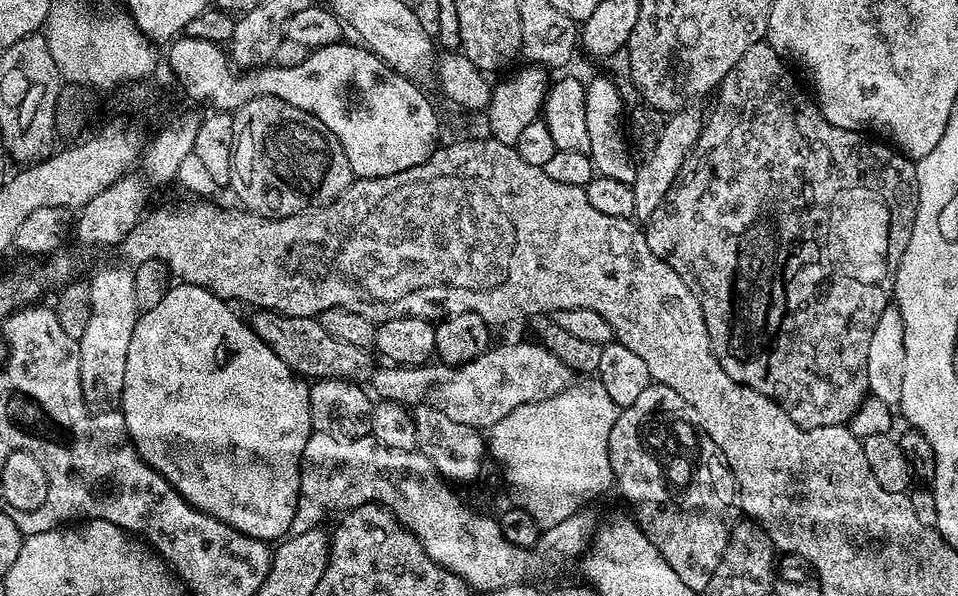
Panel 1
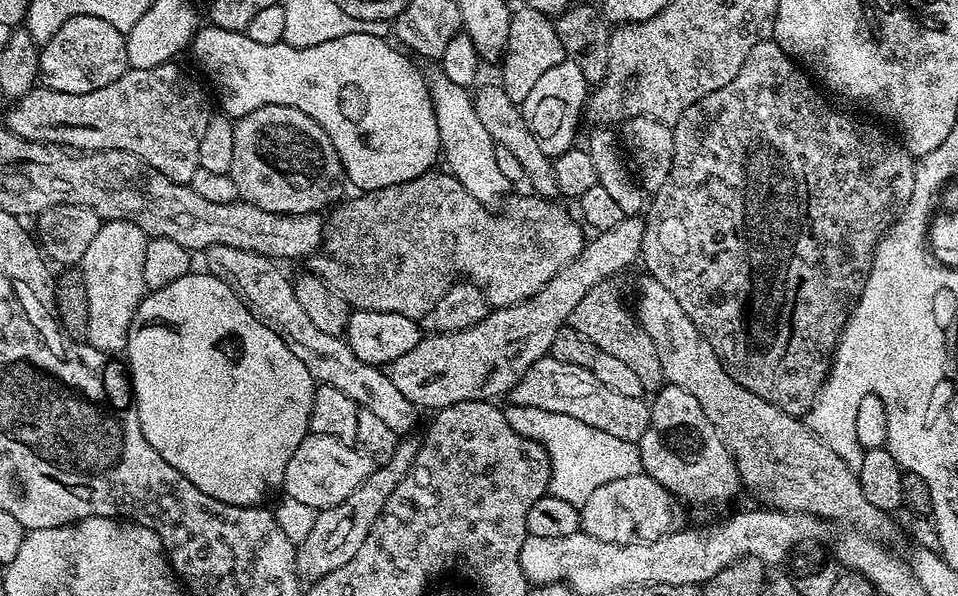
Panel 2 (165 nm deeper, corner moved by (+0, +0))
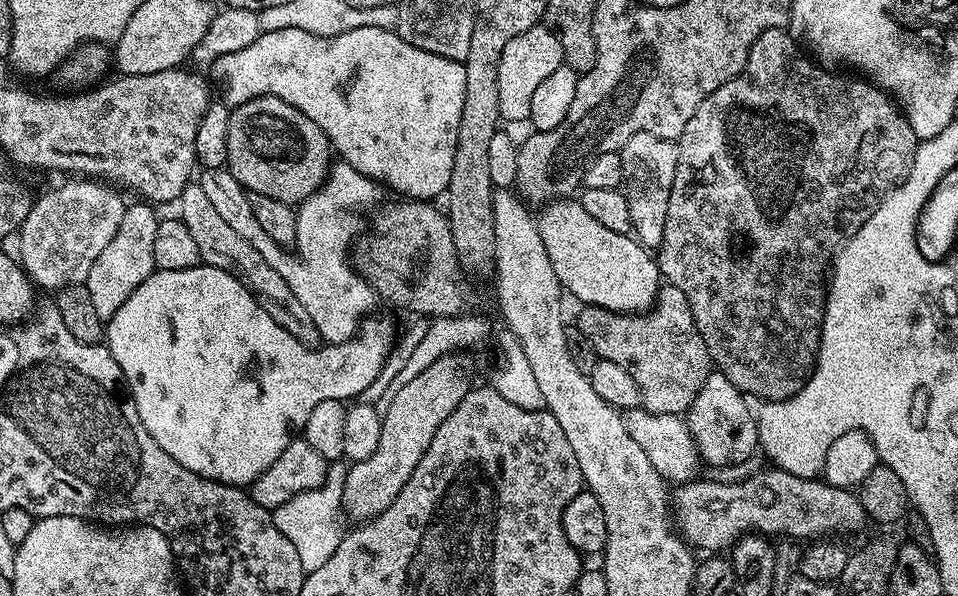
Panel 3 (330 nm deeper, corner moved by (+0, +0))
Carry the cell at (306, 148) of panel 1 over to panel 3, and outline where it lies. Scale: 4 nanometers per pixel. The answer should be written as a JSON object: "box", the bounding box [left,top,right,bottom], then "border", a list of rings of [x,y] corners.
{"box":[226,96,334,206],"border":[[[259,96],[231,109],[226,167],[248,192],[299,206],[321,188],[333,163],[334,152],[326,134],[282,98]]]}

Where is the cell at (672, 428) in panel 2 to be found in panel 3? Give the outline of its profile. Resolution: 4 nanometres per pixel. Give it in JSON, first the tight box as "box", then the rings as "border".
{"box":[686,370,757,468],"border":[[[718,370],[709,372],[702,390],[698,390],[686,413],[688,429],[705,465],[724,468],[727,464],[740,464],[751,458],[752,451],[757,451],[756,417],[753,409],[748,409],[747,403],[749,401],[744,393],[737,390],[730,378]]]}

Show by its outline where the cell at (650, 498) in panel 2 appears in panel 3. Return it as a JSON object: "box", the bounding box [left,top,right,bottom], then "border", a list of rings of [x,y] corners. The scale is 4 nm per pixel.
{"box":[670,466,866,554],"border":[[[775,466],[769,469],[749,480],[732,480],[729,484],[697,478],[679,485],[670,496],[670,512],[679,535],[693,549],[705,548],[705,553],[720,554],[745,534],[785,532],[788,536],[824,538],[832,534],[828,532],[852,532],[866,524],[864,508],[855,491],[835,488],[822,478],[807,480]]]}

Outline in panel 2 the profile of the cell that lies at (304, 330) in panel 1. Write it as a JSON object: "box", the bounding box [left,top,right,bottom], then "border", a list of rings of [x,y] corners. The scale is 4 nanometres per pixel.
{"box":[386,216,645,410],"border":[[[627,216],[618,226],[610,230],[599,232],[585,243],[583,250],[575,260],[571,260],[565,268],[558,270],[556,277],[542,286],[538,294],[534,294],[529,300],[523,300],[521,304],[512,304],[509,308],[492,308],[482,322],[470,326],[461,332],[436,332],[432,336],[425,335],[409,350],[402,354],[402,358],[394,358],[394,362],[387,365],[386,371],[390,382],[398,386],[403,396],[416,405],[417,409],[432,408],[439,410],[446,406],[454,406],[454,402],[466,402],[467,400],[490,400],[495,401],[496,396],[507,397],[512,388],[534,362],[538,362],[543,356],[552,351],[554,334],[558,334],[560,328],[568,324],[570,314],[582,298],[594,286],[606,279],[615,277],[641,257],[642,238],[645,236],[645,219],[637,216]]]}

